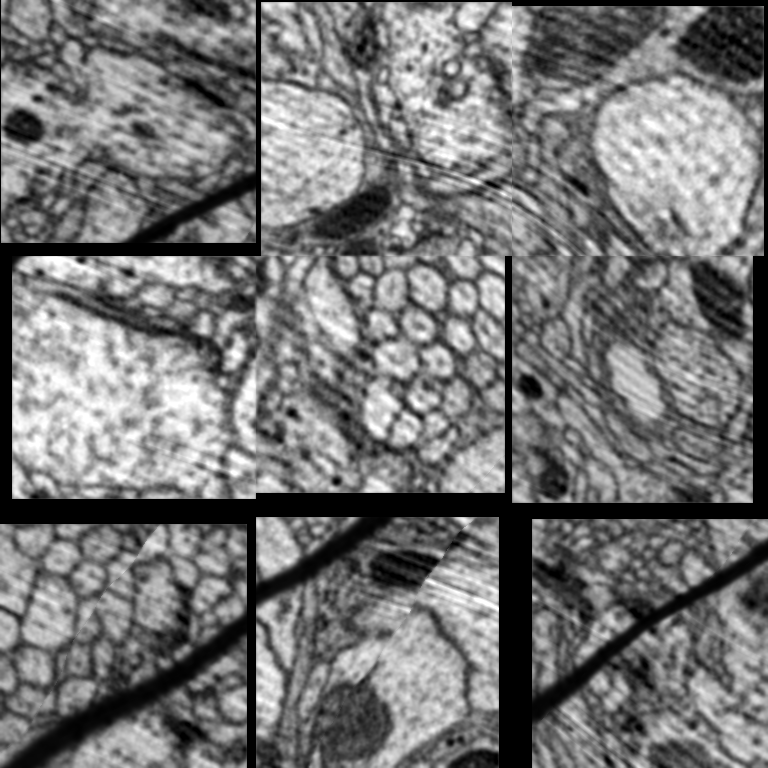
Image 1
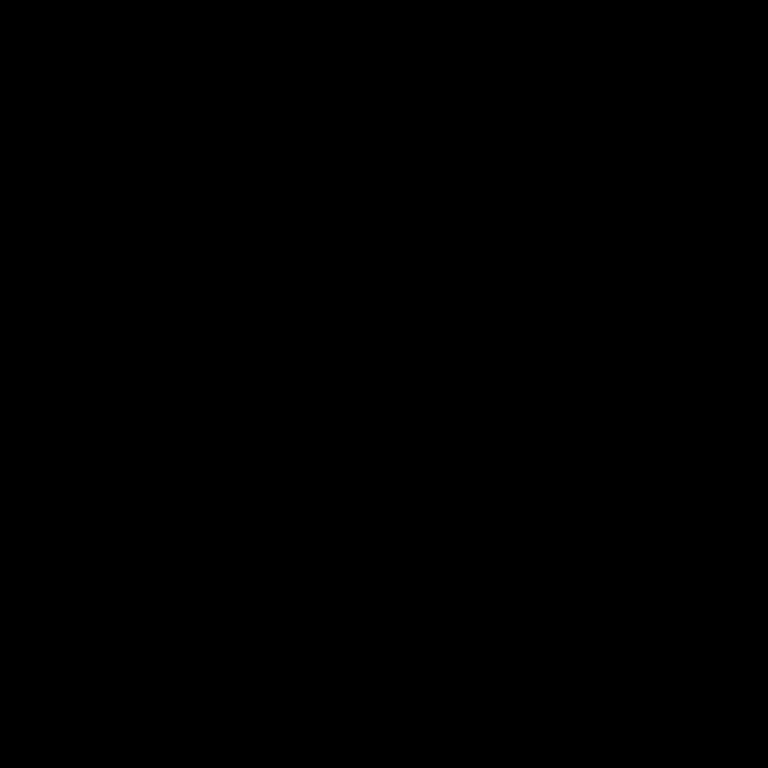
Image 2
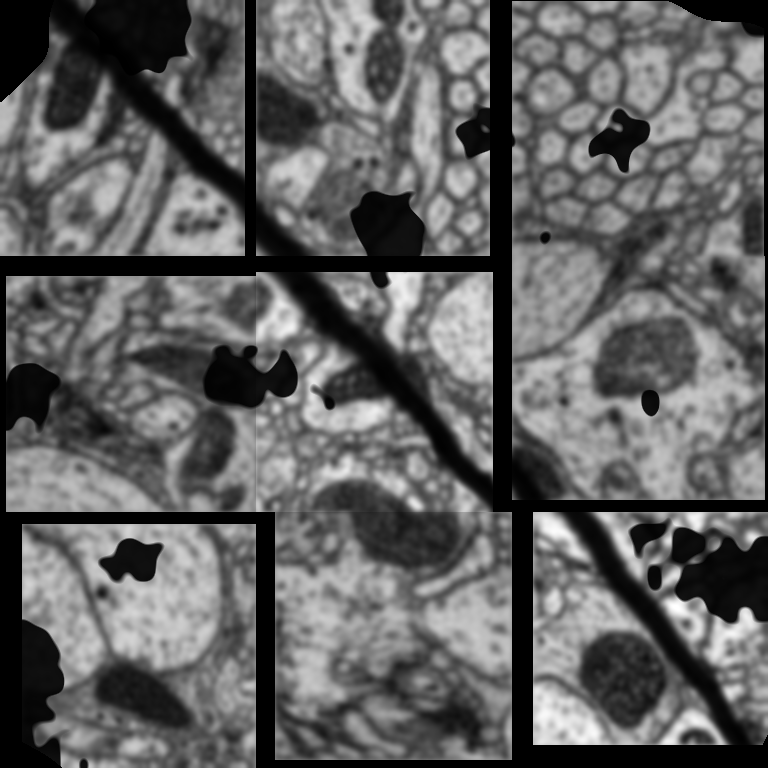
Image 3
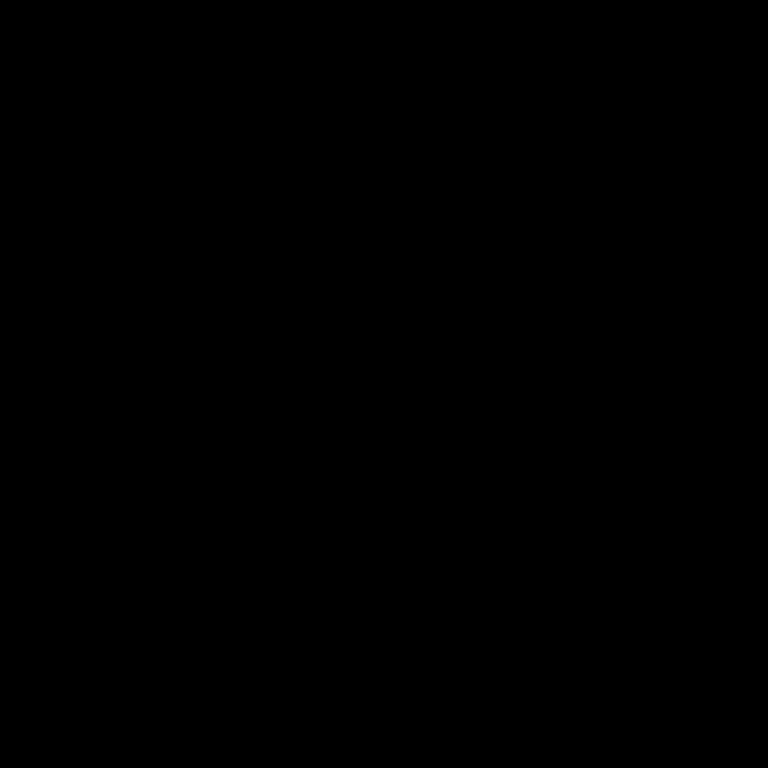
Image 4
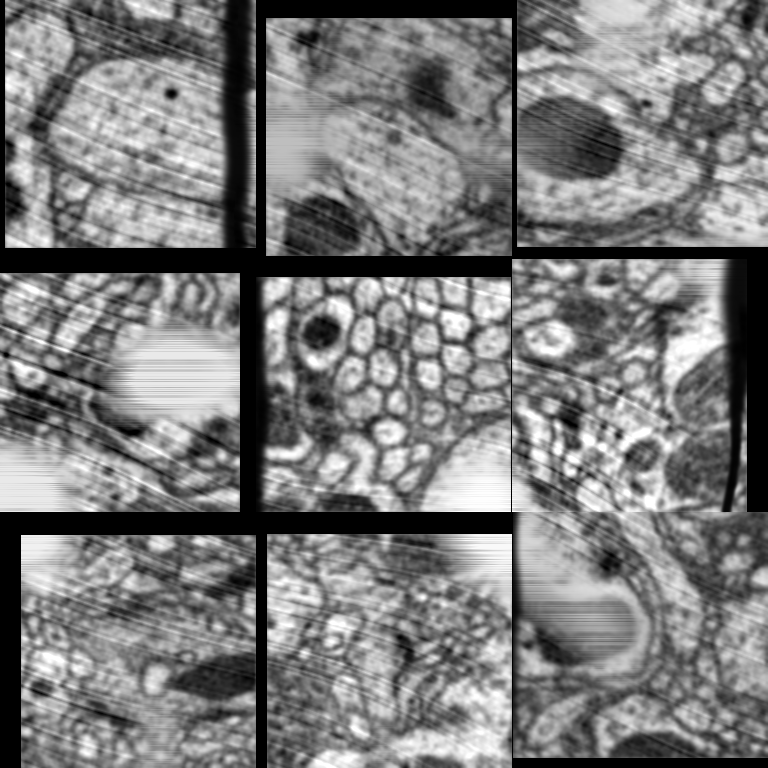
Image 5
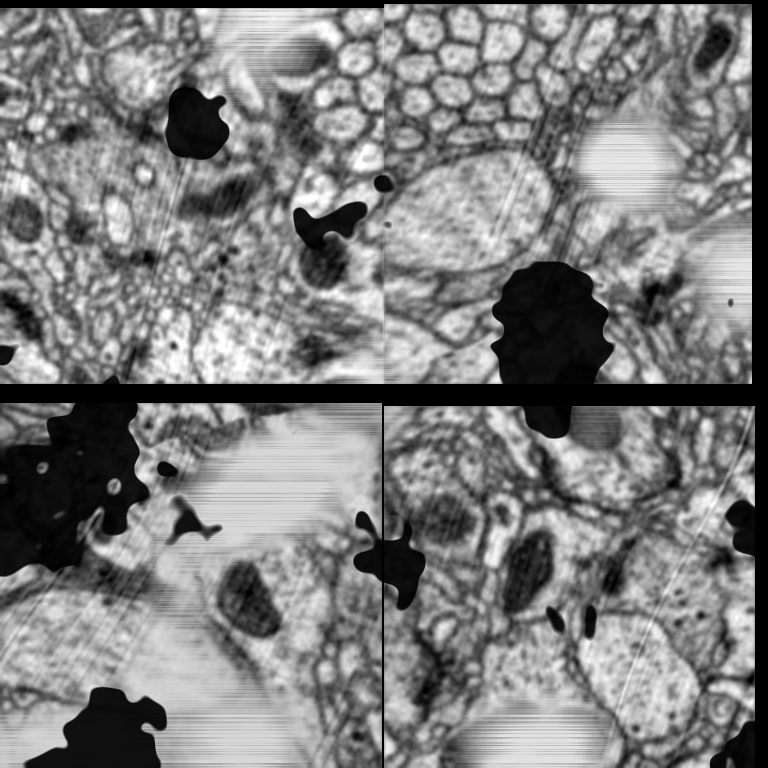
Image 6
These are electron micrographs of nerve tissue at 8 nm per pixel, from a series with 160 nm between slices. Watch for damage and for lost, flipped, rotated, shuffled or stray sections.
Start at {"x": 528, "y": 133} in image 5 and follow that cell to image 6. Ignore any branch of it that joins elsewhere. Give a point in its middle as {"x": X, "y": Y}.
{"x": 588, "y": 413}

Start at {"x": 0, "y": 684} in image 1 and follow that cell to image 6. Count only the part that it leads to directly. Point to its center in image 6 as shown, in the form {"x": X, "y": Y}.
{"x": 453, "y": 91}

